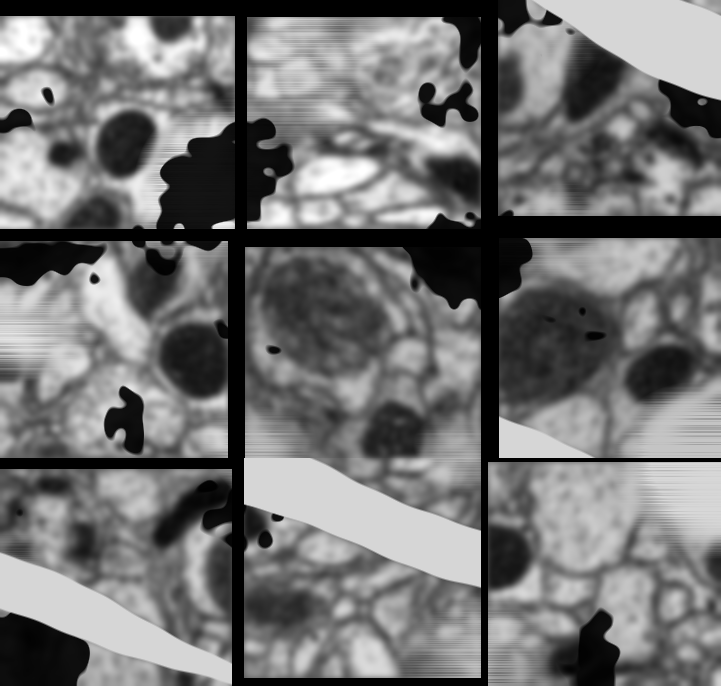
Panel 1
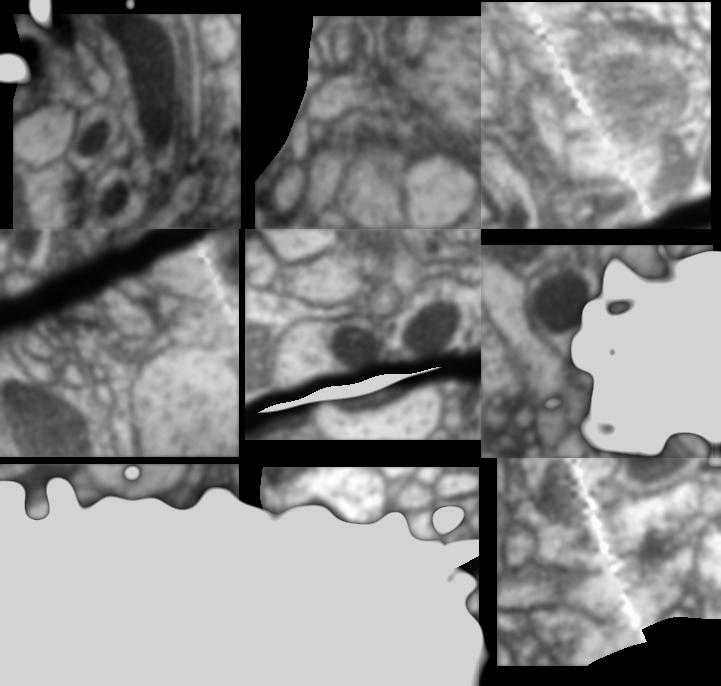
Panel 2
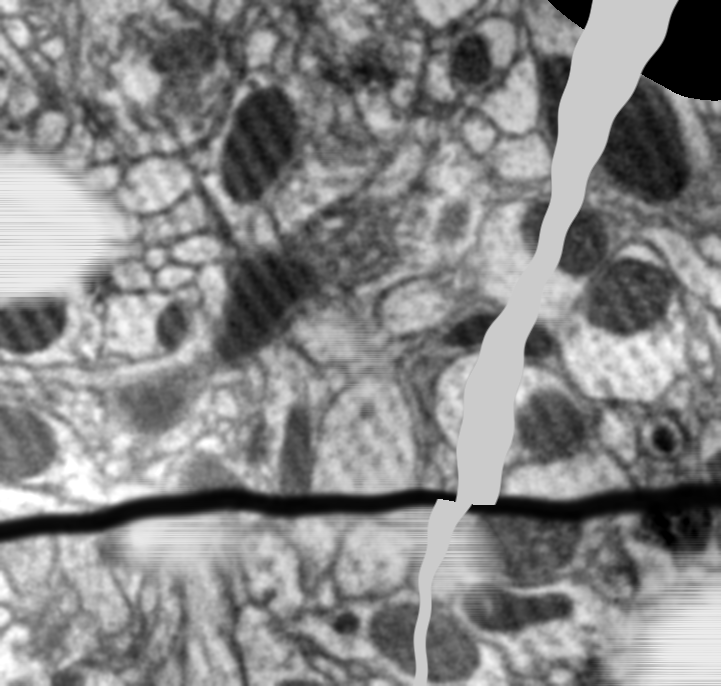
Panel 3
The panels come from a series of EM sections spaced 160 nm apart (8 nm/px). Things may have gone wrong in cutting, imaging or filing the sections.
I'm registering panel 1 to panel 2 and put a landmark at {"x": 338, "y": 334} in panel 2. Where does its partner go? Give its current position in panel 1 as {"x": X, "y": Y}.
{"x": 50, "y": 143}

